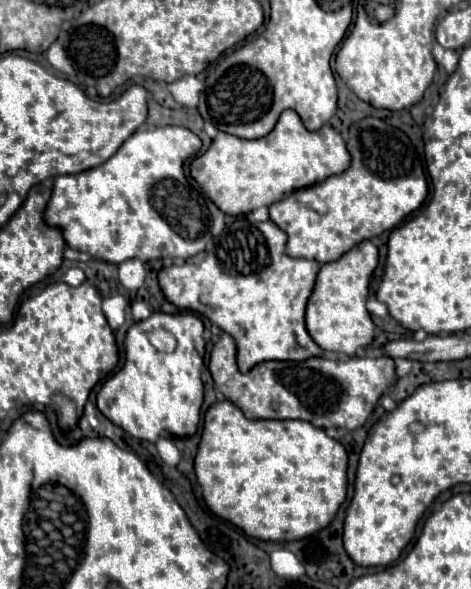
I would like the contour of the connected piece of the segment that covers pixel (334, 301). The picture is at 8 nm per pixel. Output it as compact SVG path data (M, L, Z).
M362 241L346 251L338 261L320 265L314 291L306 305L306 329L324 351L352 357L358 347L366 347L368 343L372 343L374 323L366 309L366 297L376 265L378 249L376 245L372 245L372 241Z

